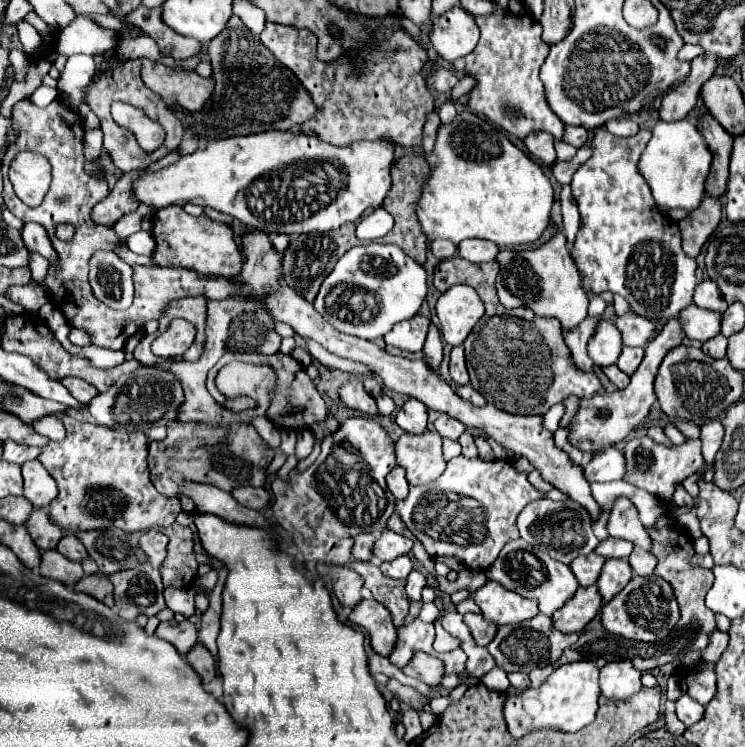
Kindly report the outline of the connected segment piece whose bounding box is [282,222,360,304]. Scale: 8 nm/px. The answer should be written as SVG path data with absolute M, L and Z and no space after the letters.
M348 222L344 226L340 226L338 230L330 230L330 232L312 232L312 234L298 234L292 238L290 246L284 252L282 258L282 276L284 282L296 290L298 294L302 294L310 304L314 302L320 284L324 282L324 278L332 272L336 260L348 252L350 248L358 246L360 240L356 238L356 222Z

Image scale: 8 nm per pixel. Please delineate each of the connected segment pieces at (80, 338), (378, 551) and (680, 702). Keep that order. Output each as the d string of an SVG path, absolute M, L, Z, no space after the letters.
M72 326L68 338L70 338L70 342L76 344L76 346L90 346L90 344L92 344L90 334L88 334L86 330L82 330L82 328L74 328L74 326Z
M384 530L380 534L380 538L376 540L374 548L372 548L372 554L376 560L380 562L388 562L388 560L394 560L402 554L408 554L412 550L412 540L402 536L402 534L396 534L392 530Z
M682 694L676 700L676 716L684 722L684 726L696 724L704 714L704 706L700 706L696 700L692 700L688 694Z

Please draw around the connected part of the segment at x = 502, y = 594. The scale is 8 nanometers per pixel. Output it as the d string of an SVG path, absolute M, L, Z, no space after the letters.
M486 582L474 594L474 602L480 606L486 620L502 624L520 624L538 614L536 600L520 598L516 592L504 590L498 582Z

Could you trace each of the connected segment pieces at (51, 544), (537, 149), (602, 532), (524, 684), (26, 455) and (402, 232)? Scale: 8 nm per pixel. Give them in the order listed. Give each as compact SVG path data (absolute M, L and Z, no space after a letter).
M34 508L32 510L32 514L26 522L26 530L32 536L34 544L40 548L40 552L54 550L58 540L62 538L62 530L48 522L48 516L46 516L44 508Z
M532 132L524 138L524 144L528 152L542 160L544 164L554 164L556 162L556 150L554 150L554 136L548 132Z
M602 510L602 512L600 512L600 516L598 516L598 520L594 520L594 522L592 522L594 534L596 534L596 538L600 538L600 540L606 540L606 538L608 538L608 532L606 532L608 514L610 514L608 510Z
M512 672L512 674L508 674L508 680L514 688L520 688L520 690L526 690L530 686L530 678L524 672Z
M4 442L4 460L6 462L14 462L18 466L22 466L28 460L36 460L40 456L40 448L28 448L28 446L20 446L16 442Z
M408 152L392 164L390 172L392 172L392 188L386 194L382 206L386 208L386 212L392 214L394 228L384 238L380 238L380 242L398 244L404 250L404 254L408 254L414 262L424 264L426 262L426 238L424 238L424 232L420 230L420 224L416 222L416 196L420 196L424 178L428 176L428 162L424 162L422 156Z

